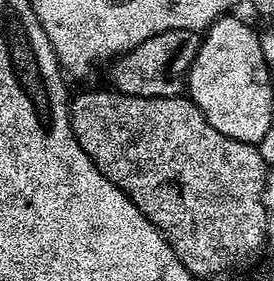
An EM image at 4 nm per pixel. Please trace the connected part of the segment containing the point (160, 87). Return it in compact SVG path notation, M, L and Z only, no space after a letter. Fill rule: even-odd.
M185 28L166 30L162 34L154 34L154 38L146 38L146 42L134 46L129 52L117 55L111 61L111 87L122 96L158 98L181 95L185 91L188 71L198 54L201 39L200 32L191 32Z

